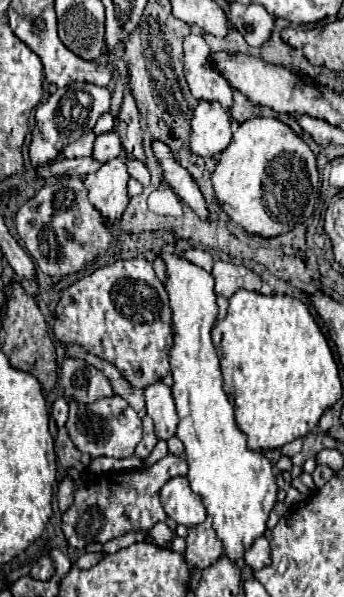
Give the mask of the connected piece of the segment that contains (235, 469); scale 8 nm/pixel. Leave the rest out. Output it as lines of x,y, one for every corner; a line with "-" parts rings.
166,254
162,260
166,262
164,286
170,298
174,332
168,354
174,378
172,396
180,416
176,436
186,446
184,454
190,466
188,482
192,492
202,498
206,512
214,518
212,526
222,542
224,556
244,570
244,552
264,534
268,514
276,504
276,476
264,454
248,450
246,434
238,428
234,408
222,388
220,360
210,336
218,316
214,276
182,256

